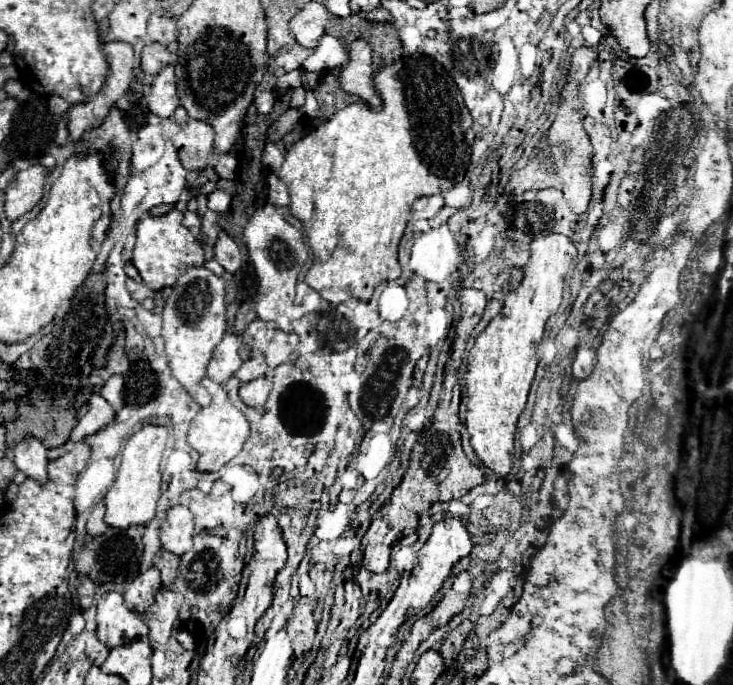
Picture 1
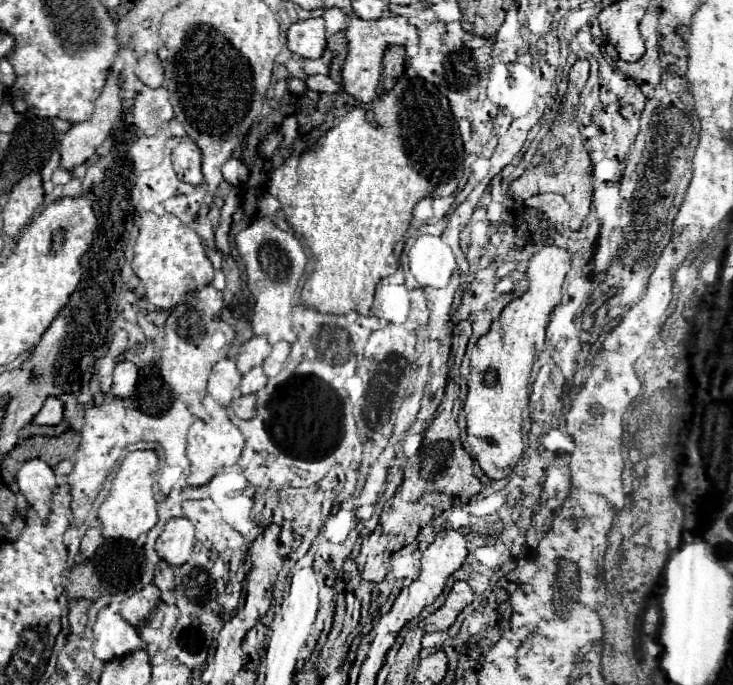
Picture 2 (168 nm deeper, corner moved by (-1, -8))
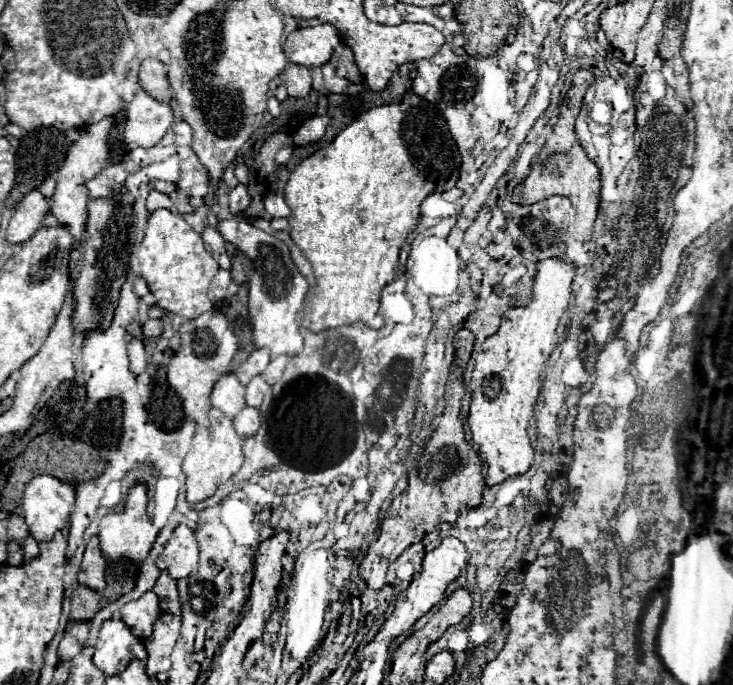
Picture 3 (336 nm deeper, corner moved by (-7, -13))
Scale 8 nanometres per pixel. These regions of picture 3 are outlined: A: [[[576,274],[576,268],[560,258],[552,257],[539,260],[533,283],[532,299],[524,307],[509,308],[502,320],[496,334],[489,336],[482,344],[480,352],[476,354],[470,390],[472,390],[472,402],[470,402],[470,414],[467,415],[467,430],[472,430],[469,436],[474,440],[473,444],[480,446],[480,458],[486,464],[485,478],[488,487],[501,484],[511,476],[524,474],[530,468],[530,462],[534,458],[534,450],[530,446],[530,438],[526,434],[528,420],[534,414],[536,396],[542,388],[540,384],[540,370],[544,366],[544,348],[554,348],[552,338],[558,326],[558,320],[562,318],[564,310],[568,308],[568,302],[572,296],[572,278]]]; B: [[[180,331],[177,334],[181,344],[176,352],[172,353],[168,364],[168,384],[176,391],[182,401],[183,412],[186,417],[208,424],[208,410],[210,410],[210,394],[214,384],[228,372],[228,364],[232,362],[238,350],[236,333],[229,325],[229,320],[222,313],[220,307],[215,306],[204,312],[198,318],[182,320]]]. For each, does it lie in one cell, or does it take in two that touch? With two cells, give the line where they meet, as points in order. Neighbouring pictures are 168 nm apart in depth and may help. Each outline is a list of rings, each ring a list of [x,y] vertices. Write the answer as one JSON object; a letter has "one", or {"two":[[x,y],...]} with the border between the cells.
{"A":"one","B":"one"}

